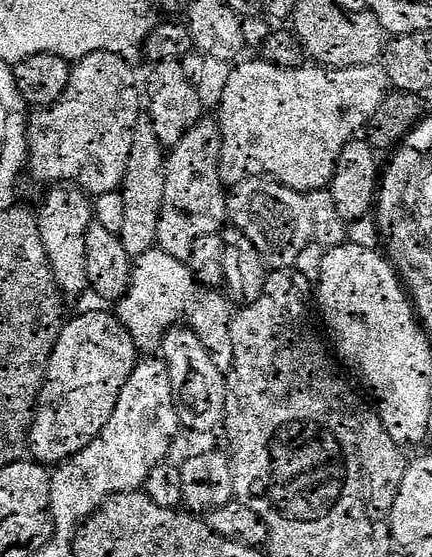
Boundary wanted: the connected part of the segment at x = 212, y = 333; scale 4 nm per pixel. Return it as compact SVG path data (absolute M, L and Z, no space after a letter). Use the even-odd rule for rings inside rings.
M154 248L132 259L129 287L116 299L115 313L123 328L127 328L138 351L156 351L166 330L184 320L189 329L197 333L201 343L209 349L215 364L228 368L231 364L231 303L221 292L206 293L209 295L204 302L200 292L202 293L186 263L180 262L175 256L167 256L167 252L159 248Z

